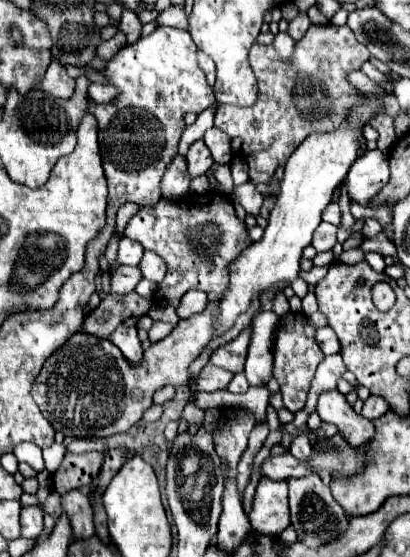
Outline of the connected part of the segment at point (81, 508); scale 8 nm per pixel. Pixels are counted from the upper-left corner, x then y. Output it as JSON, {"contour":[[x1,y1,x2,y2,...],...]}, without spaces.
{"contour":[[70,491,62,497,62,509,68,513,74,539,90,539,94,537,94,521,90,499,82,491]]}

